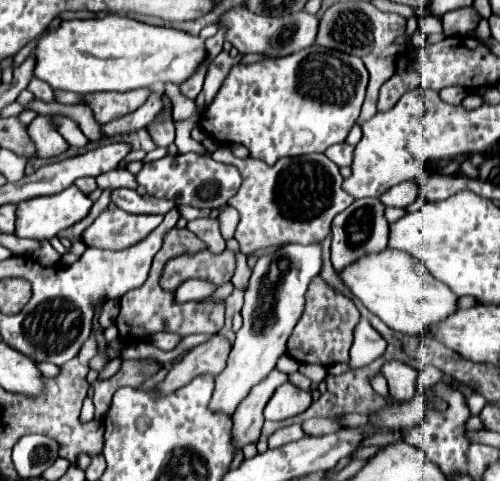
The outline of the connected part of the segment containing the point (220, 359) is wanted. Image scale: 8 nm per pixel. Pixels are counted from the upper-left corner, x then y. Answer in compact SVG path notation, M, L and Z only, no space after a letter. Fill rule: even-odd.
M216 334L206 344L192 348L184 356L184 360L174 364L174 368L168 372L166 380L158 386L160 392L172 392L176 388L182 388L184 384L188 384L188 380L200 374L220 374L226 366L228 352L230 352L230 344L220 334Z

